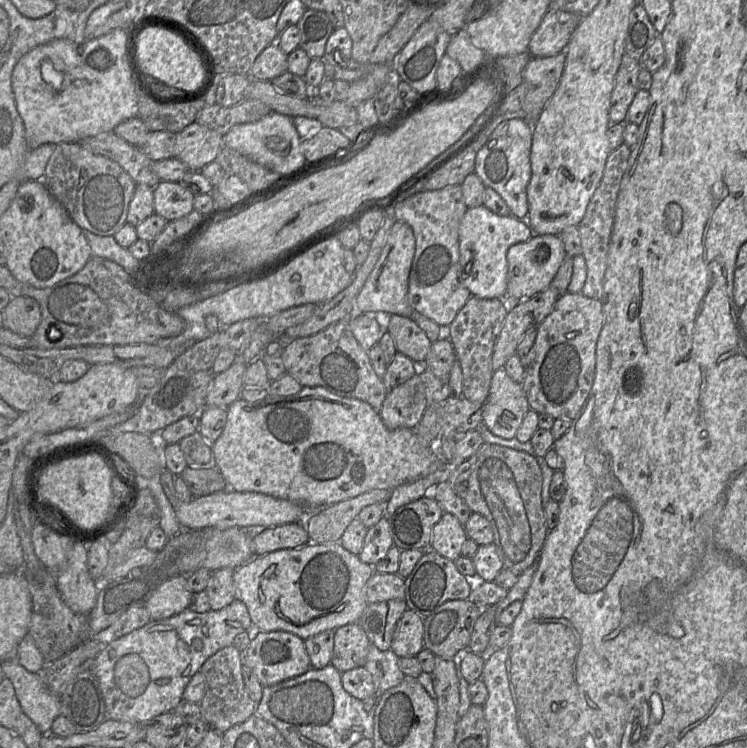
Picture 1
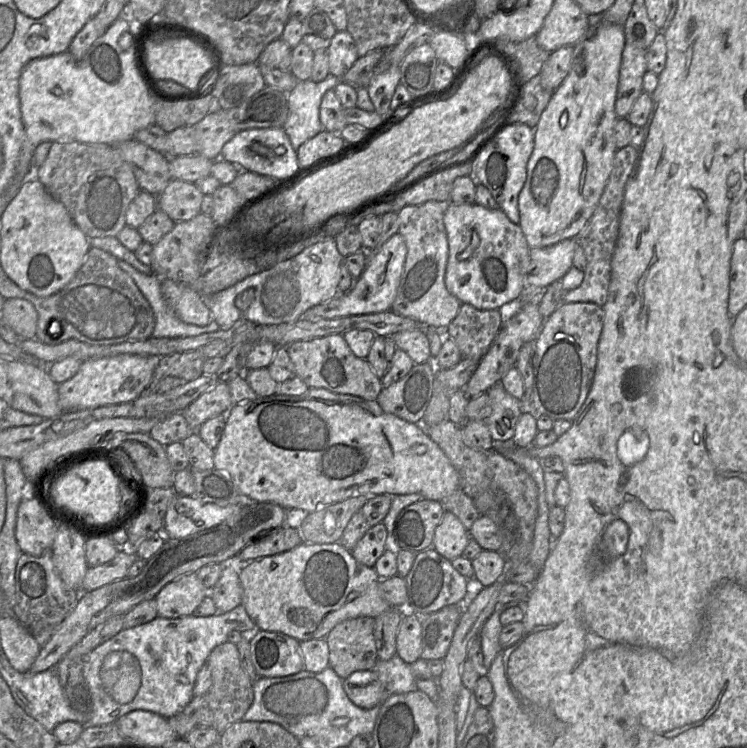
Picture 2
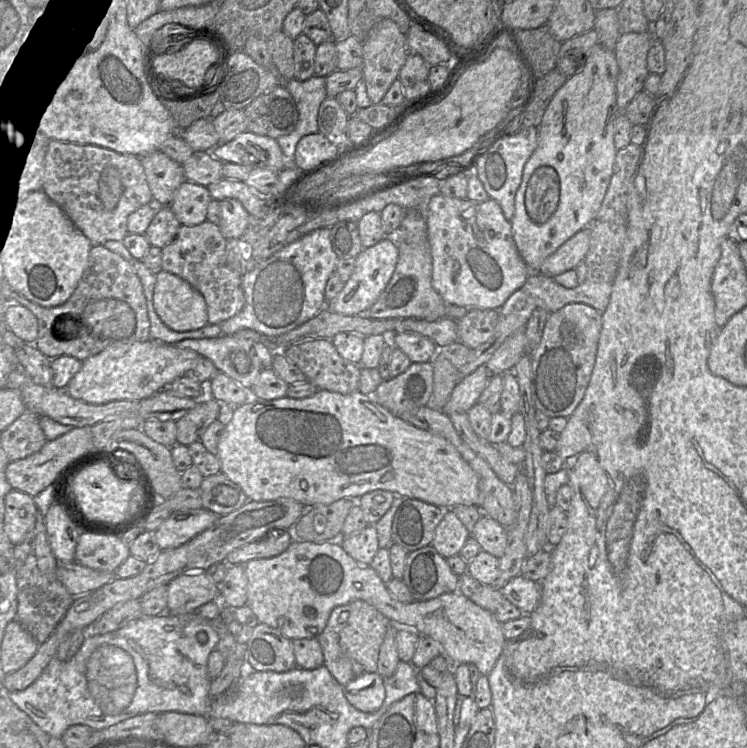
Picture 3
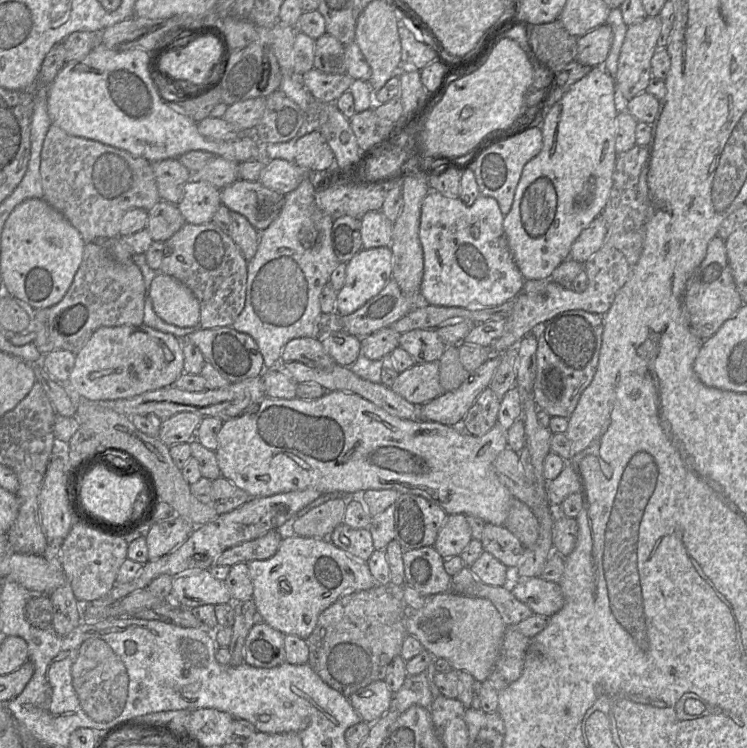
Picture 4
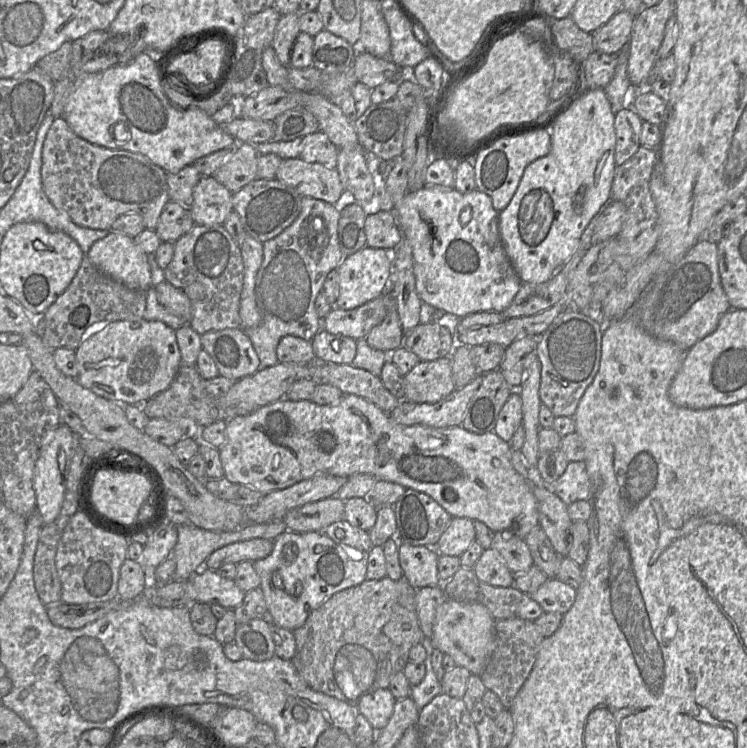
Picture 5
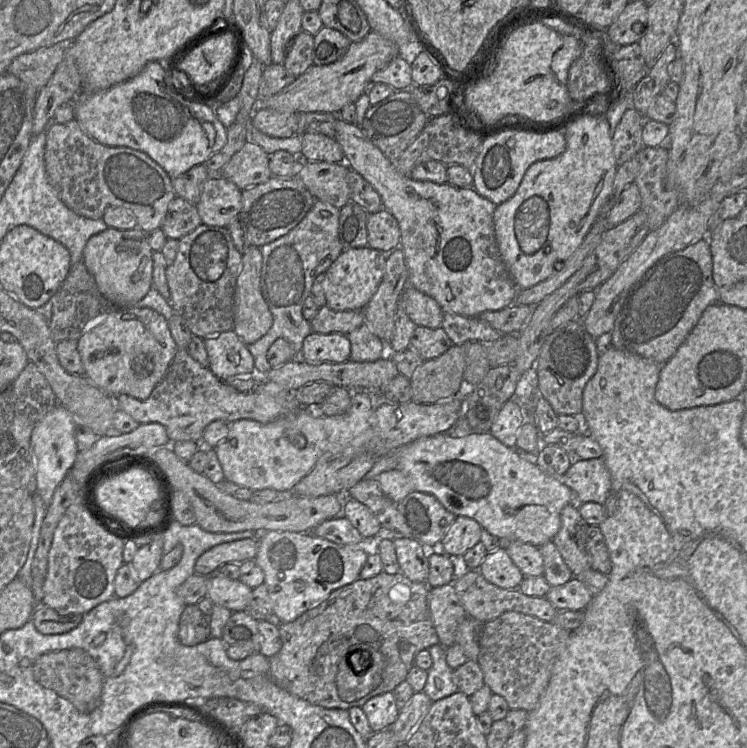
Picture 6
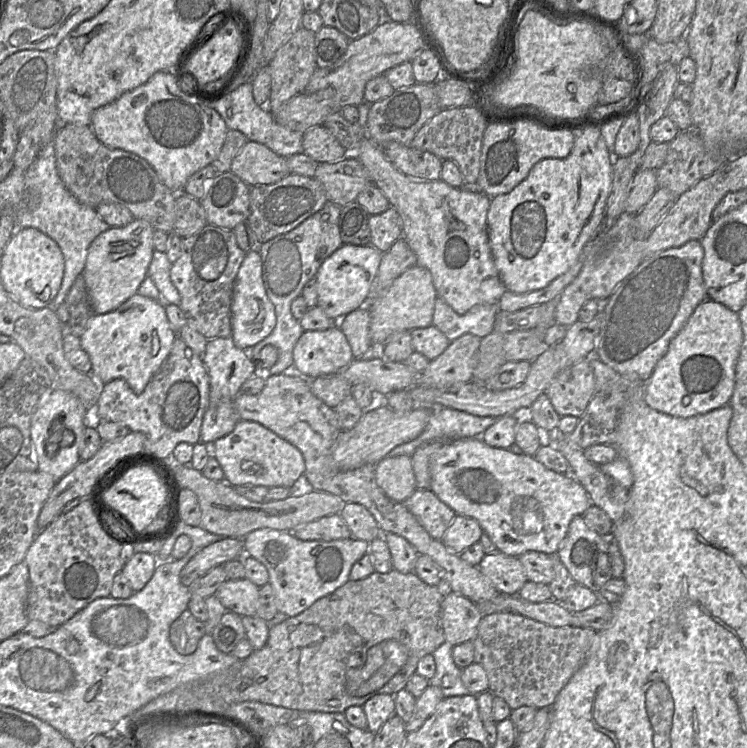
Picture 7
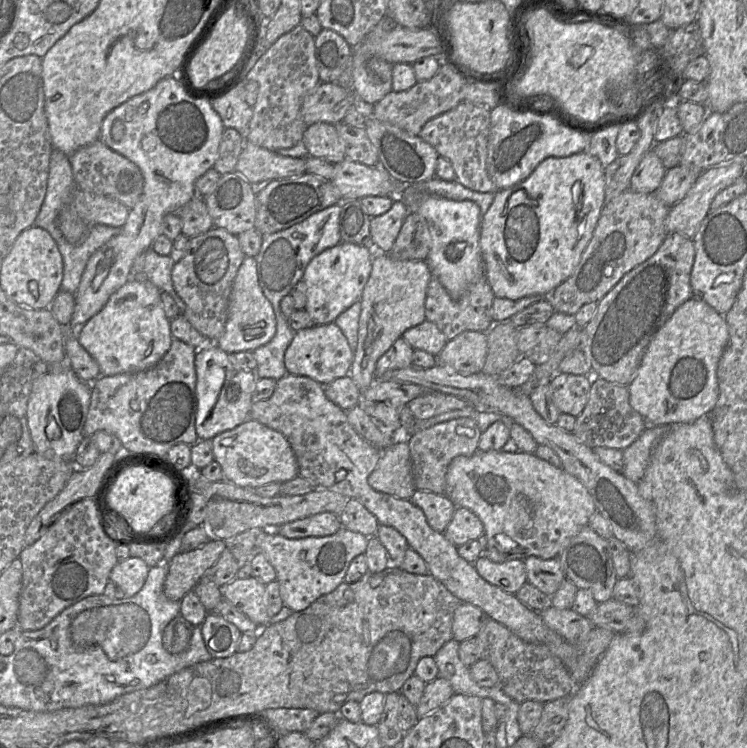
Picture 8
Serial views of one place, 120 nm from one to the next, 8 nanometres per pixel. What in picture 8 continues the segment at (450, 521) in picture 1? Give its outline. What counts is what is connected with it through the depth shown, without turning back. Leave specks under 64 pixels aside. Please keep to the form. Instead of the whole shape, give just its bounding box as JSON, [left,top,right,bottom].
[443,507,484,547]

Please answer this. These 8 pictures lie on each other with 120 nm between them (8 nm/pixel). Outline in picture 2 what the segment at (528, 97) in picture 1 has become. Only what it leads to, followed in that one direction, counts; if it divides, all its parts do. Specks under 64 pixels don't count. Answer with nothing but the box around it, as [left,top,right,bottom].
[539,45,573,93]

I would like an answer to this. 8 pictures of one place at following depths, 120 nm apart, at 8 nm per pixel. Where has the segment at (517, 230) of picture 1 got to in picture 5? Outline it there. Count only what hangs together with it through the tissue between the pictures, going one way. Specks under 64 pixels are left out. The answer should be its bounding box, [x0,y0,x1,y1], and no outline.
[394,184,522,320]

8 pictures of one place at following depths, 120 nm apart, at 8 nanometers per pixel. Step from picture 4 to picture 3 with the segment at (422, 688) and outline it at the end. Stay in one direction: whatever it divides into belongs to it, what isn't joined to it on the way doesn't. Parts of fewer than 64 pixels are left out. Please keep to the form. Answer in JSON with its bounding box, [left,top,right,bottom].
[382,660,420,706]

